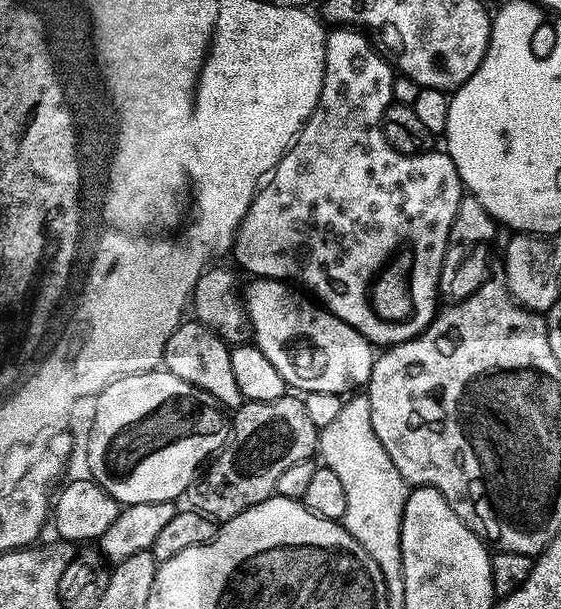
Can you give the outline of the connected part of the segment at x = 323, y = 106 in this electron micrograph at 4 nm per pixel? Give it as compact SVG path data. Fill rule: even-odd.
M337 25L332 30L325 36L325 76L317 108L294 139L293 146L278 161L277 166L273 168L255 195L253 204L247 209L246 216L243 217L237 230L236 239L233 240L231 255L237 258L237 263L243 270L250 271L250 276L292 281L308 289L331 314L339 317L339 321L347 321L351 329L358 331L370 343L374 345L402 343L424 331L425 326L432 321L439 310L437 291L439 292L441 282L441 266L447 249L447 237L451 233L451 221L455 221L455 213L463 198L461 178L447 153L434 149L426 151L424 155L404 155L385 140L381 118L395 99L393 95L395 68L384 54L374 47L373 40L364 30L353 25Z

